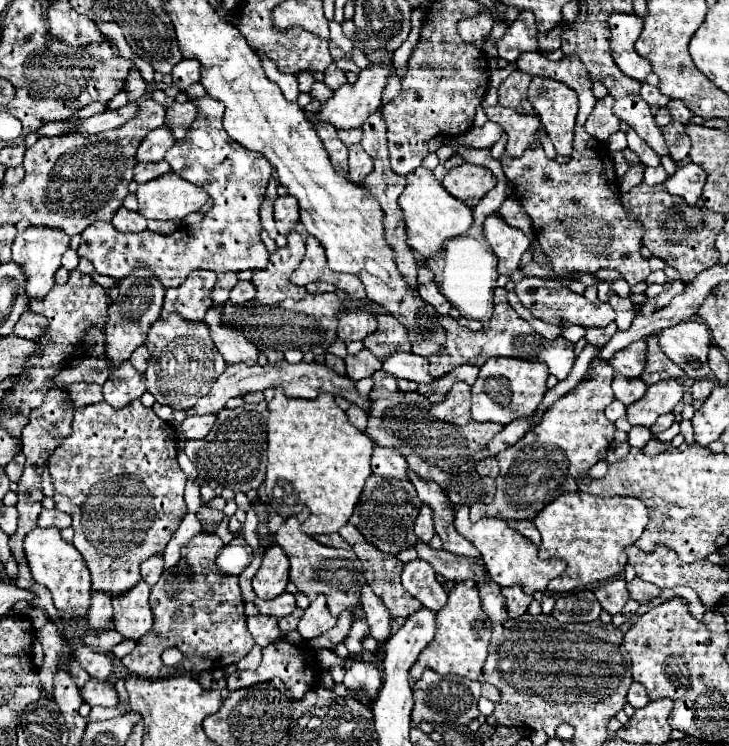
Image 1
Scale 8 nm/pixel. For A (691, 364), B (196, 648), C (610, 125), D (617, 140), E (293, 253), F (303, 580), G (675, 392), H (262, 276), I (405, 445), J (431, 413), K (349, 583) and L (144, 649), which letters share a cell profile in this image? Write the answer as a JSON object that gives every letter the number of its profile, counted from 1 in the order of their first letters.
{"A":1,"B":2,"C":3,"D":4,"E":5,"F":6,"G":7,"H":5,"I":8,"J":8,"K":6,"L":2}

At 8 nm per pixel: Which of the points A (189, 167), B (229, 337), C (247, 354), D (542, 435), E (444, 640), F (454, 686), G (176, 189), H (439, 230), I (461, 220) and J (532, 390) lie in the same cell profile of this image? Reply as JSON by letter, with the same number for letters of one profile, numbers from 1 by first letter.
{"A":1,"B":2,"C":2,"D":3,"E":4,"F":5,"G":6,"H":7,"I":7,"J":8}

